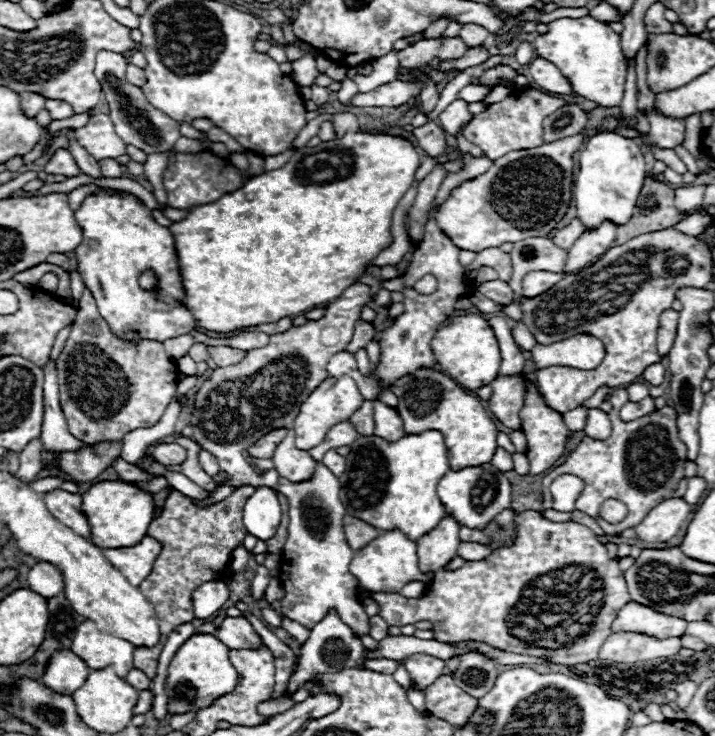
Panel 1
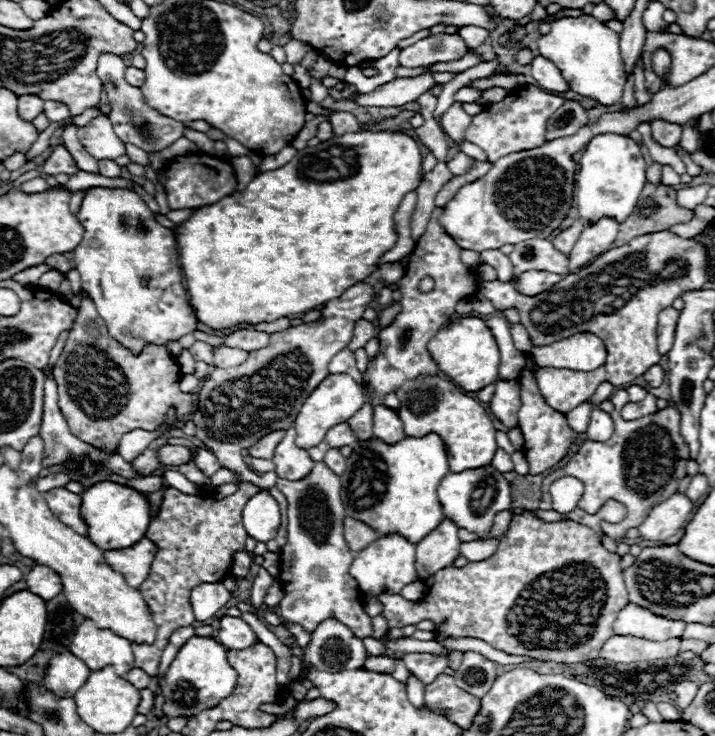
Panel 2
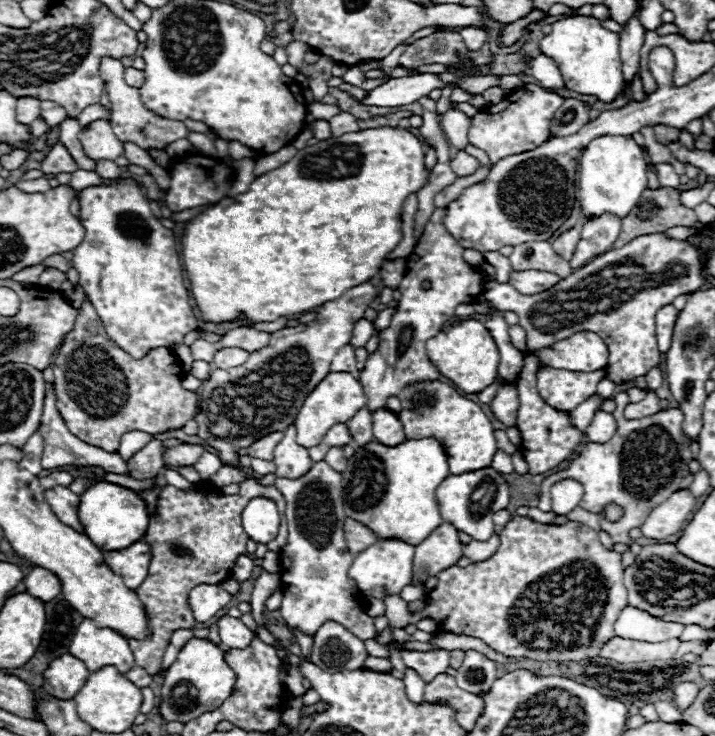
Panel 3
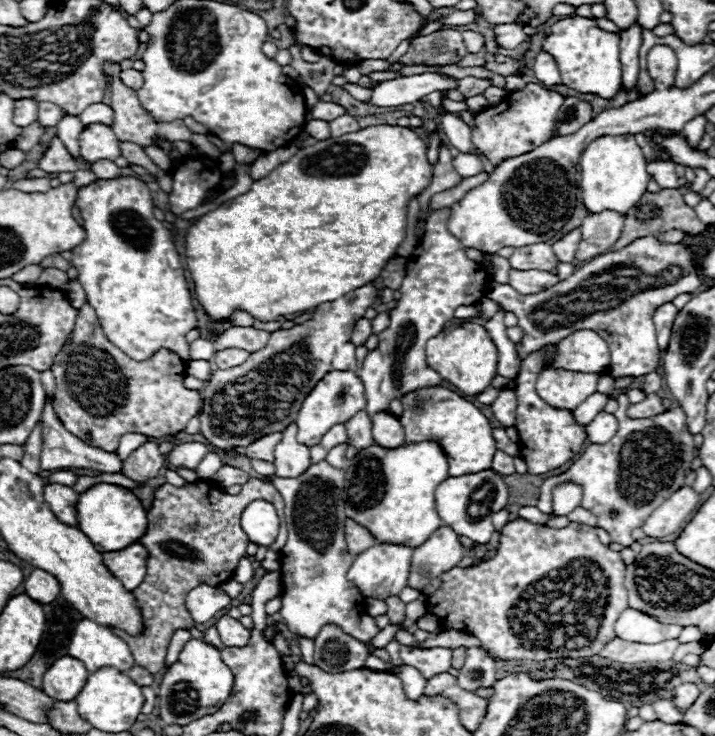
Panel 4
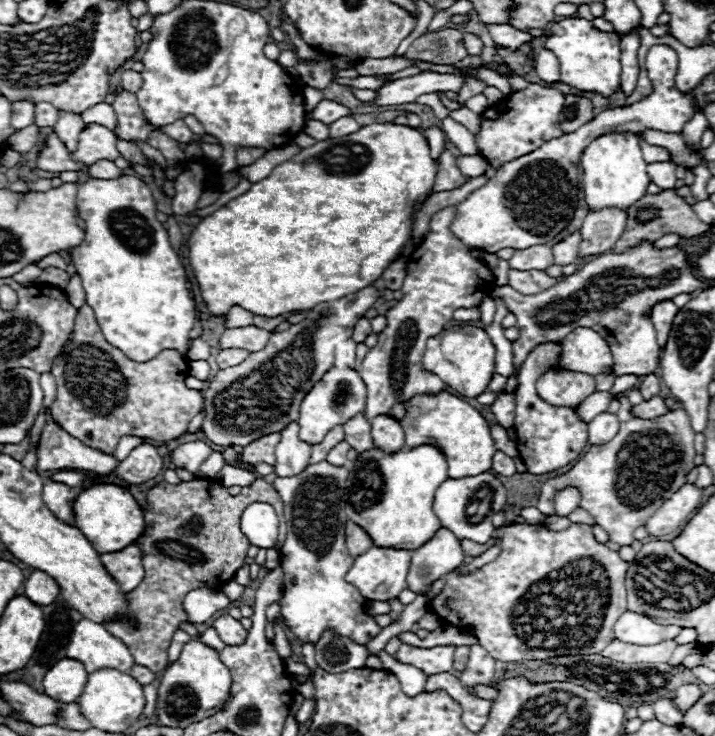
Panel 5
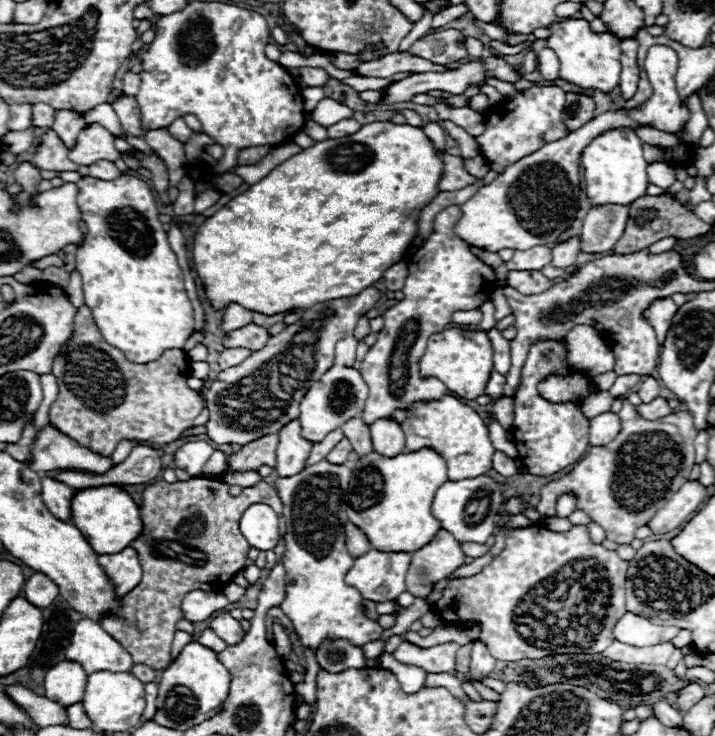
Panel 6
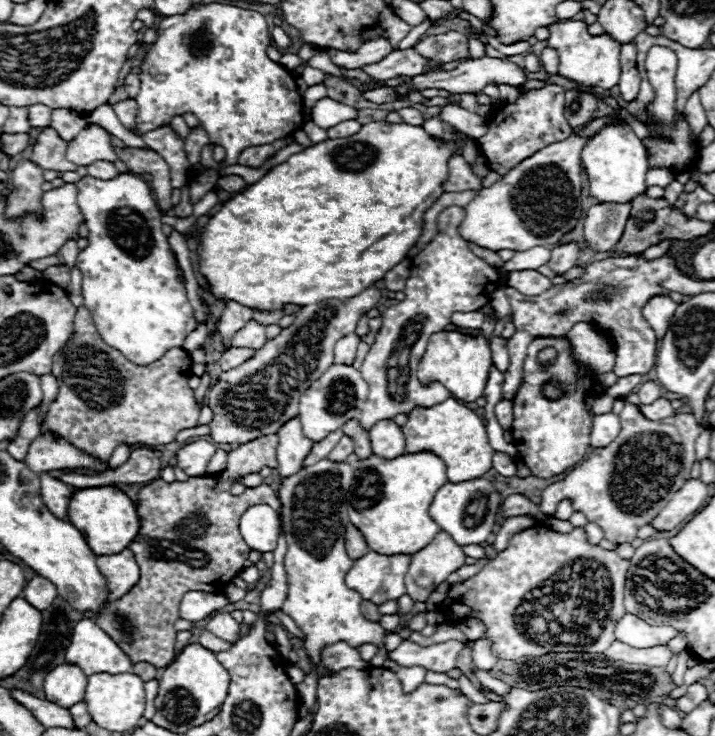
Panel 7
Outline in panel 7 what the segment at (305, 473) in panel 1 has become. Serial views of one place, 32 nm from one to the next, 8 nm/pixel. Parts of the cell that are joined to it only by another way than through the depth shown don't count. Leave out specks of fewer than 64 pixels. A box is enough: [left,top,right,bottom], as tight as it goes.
[276,418,314,478]

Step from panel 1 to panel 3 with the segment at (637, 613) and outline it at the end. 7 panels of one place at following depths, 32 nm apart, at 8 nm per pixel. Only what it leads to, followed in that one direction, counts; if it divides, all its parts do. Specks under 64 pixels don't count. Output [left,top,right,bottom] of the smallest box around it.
[614,606,684,642]

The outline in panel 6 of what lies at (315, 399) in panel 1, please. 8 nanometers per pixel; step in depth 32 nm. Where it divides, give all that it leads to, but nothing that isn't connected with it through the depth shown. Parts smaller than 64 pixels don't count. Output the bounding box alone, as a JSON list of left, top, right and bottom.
[298,366,368,444]

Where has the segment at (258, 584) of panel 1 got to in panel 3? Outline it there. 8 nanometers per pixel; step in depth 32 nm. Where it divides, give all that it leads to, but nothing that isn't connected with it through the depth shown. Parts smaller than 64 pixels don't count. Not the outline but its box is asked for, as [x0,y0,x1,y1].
[250,570,280,625]

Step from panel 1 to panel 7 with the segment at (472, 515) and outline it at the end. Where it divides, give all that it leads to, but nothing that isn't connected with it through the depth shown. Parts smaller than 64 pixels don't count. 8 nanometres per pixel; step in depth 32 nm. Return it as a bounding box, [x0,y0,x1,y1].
[430,478,502,546]

